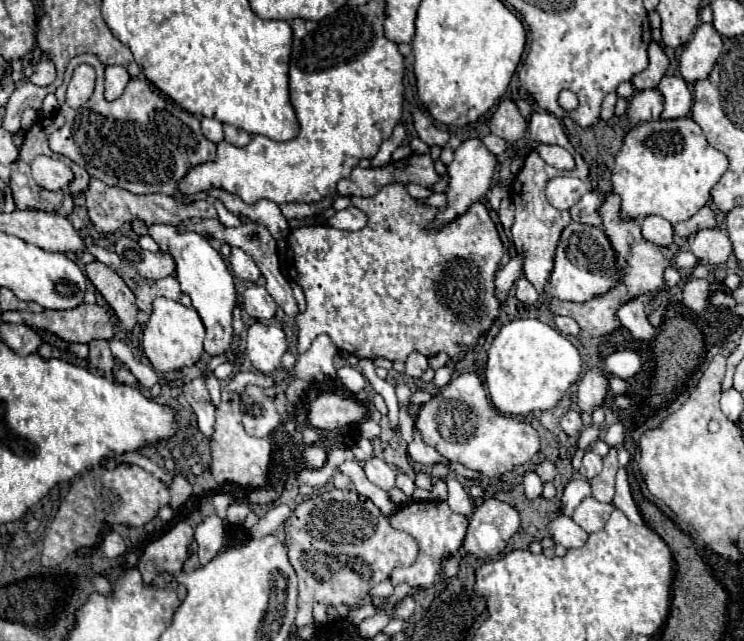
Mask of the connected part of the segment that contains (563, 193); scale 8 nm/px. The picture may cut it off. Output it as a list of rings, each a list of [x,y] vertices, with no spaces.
[[[554,177],[546,185],[548,203],[556,209],[570,209],[582,195],[588,191],[588,185],[578,177]]]

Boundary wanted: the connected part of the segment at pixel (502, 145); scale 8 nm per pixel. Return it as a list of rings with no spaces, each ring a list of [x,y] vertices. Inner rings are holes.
[[[486,135],[486,137],[484,137],[484,143],[486,143],[486,147],[488,147],[494,155],[498,155],[498,157],[500,157],[502,153],[506,153],[506,149],[510,147],[504,139],[498,139],[496,135]]]

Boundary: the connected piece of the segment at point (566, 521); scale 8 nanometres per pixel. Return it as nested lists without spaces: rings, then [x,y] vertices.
[[[558,515],[552,523],[550,523],[550,533],[556,545],[562,545],[566,549],[576,549],[582,547],[588,539],[588,533],[576,525],[568,515]]]

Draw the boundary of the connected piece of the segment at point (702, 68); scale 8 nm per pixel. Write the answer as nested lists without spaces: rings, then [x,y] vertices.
[[[700,23],[700,27],[694,31],[690,43],[684,47],[682,55],[680,55],[680,73],[688,83],[696,83],[700,79],[706,79],[718,59],[722,51],[722,35],[718,35],[718,31],[714,31],[712,23]]]

